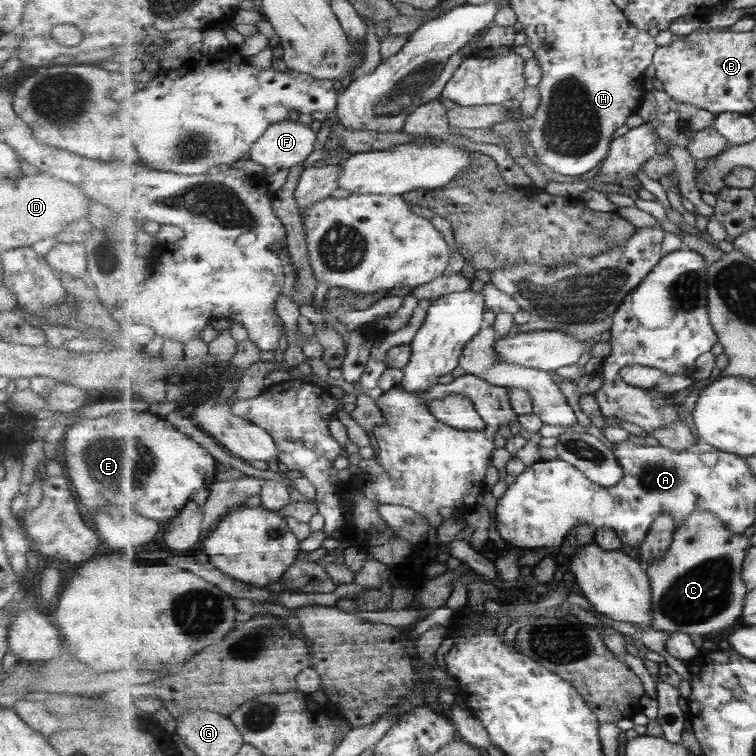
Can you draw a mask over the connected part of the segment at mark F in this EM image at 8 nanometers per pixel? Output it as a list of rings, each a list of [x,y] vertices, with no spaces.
[[[284,120],[272,124],[250,150],[250,159],[267,170],[303,165],[315,152],[317,133],[298,121]]]

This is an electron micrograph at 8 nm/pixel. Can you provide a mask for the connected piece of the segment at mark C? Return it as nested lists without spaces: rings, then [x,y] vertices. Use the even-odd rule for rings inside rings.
[[[697,511],[686,518],[674,534],[671,548],[662,560],[645,564],[653,587],[653,618],[655,630],[701,636],[721,636],[719,632],[739,622],[744,613],[744,597],[750,591],[744,581],[744,560],[753,546],[752,539],[734,534],[711,511]]]

